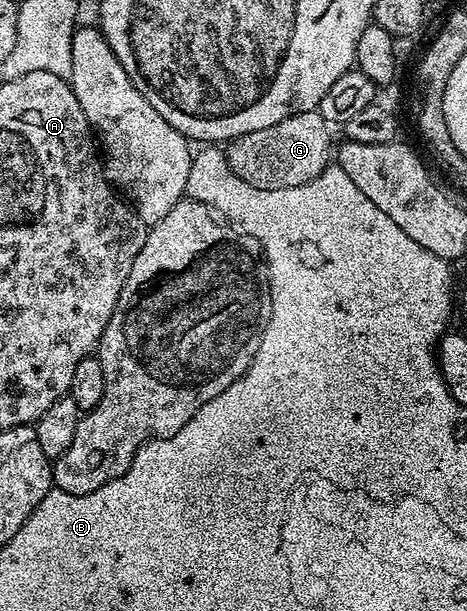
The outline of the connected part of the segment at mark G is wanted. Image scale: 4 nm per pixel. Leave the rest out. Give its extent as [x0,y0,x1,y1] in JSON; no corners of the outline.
[226,111,334,190]

